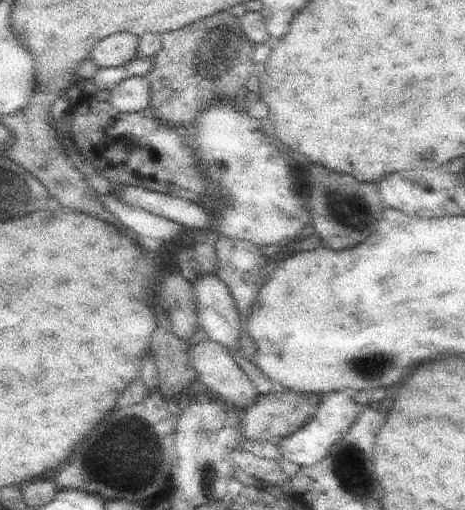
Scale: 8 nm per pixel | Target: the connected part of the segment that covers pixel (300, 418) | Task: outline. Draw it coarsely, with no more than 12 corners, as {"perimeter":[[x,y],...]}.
{"perimeter":[[278,385],[246,411],[243,436],[273,442],[314,418],[320,394]]}

